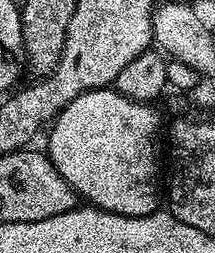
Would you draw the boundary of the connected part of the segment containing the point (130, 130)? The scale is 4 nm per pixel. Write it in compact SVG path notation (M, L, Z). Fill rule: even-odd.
M103 87L101 89L85 90L78 94L72 101L67 102L62 110L55 116L50 127L49 140L45 150L51 163L57 168L59 175L70 184L71 189L74 190L82 199L87 198L90 205L98 209L108 210L111 213L125 215L127 217L147 217L150 214L158 211L159 196L161 200L161 188L154 183L157 178L157 170L161 168L161 156L157 154L157 138L161 128L161 116L153 108L154 105L150 103L134 100L122 93L118 92L112 87Z

